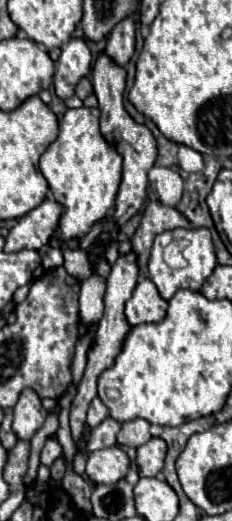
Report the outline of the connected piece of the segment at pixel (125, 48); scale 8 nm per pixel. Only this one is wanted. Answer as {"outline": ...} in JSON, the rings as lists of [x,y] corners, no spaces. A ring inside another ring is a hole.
{"outline":[[[124,19],[116,25],[116,29],[110,33],[108,43],[106,43],[106,55],[120,67],[126,67],[128,59],[134,53],[134,21]]]}

